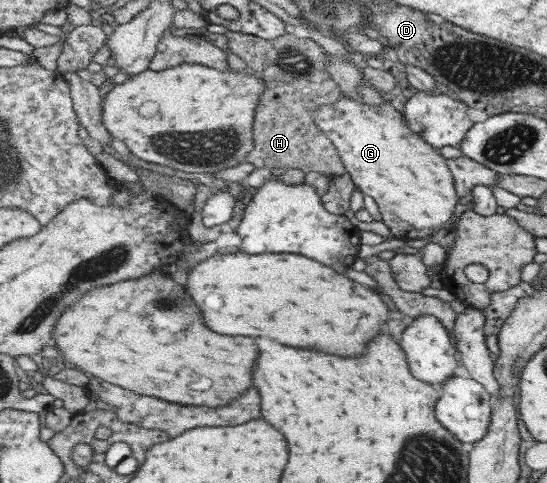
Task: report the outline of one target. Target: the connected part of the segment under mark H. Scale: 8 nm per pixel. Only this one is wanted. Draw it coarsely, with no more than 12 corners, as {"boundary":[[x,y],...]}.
{"boundary":[[231,30],[231,52],[268,83],[257,168],[348,171],[317,107],[343,95],[311,38]]}

